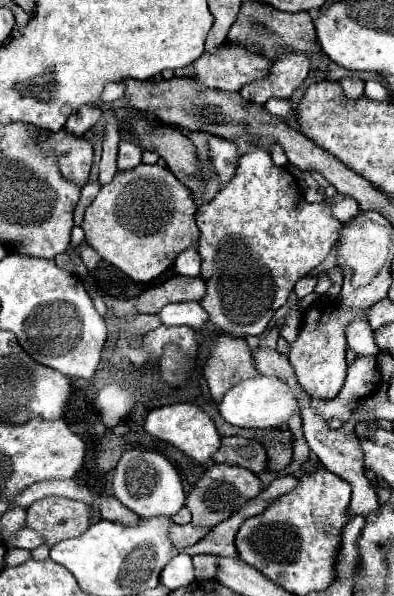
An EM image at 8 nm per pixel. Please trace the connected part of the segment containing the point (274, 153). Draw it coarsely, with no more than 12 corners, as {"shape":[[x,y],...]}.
{"shape":[[279,144],[268,149],[272,161],[277,166],[285,166],[288,159]]}

